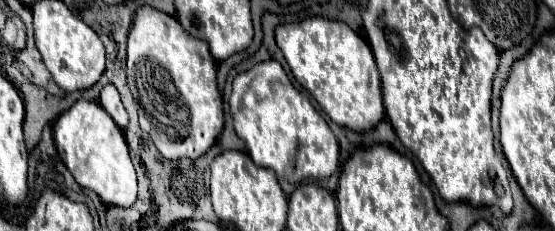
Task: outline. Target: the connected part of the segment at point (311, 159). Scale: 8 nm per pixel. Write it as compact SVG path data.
M276 60L260 62L248 72L242 72L232 82L232 96L230 96L230 112L234 118L234 130L236 134L246 142L246 150L250 158L264 168L272 168L278 178L288 182L300 182L306 178L330 178L338 170L340 162L340 148L338 142L328 128L326 120L316 112L316 108L310 104L308 96L298 92L290 78L286 76L284 68Z

